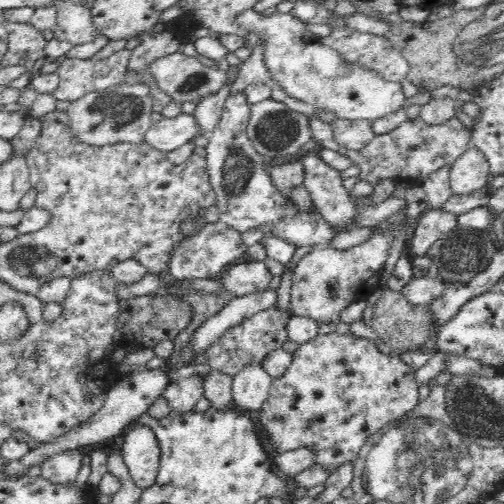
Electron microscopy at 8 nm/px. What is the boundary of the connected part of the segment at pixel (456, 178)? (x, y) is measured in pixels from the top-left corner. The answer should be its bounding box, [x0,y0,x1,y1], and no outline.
[449,147,489,196]

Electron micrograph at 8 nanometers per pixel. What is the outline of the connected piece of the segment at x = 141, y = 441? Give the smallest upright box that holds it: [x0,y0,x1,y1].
[120,424,161,489]

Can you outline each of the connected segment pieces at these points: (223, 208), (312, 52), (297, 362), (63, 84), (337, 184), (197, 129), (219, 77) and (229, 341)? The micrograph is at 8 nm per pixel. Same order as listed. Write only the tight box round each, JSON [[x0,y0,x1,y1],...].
[[206,91,298,235],[238,9,406,120],[260,332,419,473],[53,49,131,102],[300,149,358,232],[144,113,202,153],[150,52,228,104],[203,303,293,377]]

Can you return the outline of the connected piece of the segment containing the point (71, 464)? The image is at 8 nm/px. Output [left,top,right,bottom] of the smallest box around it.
[40,450,84,485]

